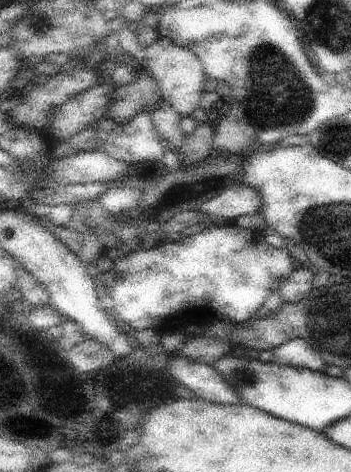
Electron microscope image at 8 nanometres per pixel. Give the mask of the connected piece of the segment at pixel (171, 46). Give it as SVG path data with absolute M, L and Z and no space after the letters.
M160 36L146 48L146 63L139 69L155 79L161 91L161 97L167 100L181 114L187 117L199 107L208 75L205 73L201 60L190 50L170 39Z

